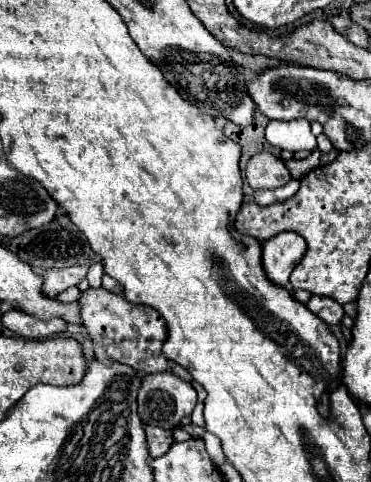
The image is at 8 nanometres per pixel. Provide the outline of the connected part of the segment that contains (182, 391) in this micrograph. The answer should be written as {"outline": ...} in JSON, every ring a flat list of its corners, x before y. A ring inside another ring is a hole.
{"outline":[[152,373,142,379,138,391,138,413,144,425,174,429,186,415,192,415,194,405,194,387,174,373]]}

